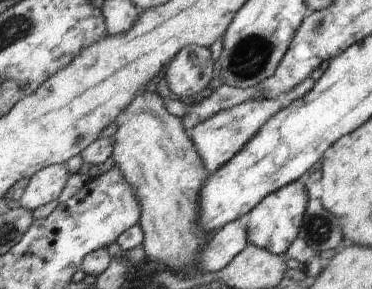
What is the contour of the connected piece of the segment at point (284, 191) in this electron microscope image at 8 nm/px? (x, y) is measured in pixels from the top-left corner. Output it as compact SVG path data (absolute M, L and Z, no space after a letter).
M298 181L291 182L265 196L251 212L245 215L246 224L243 228L246 232L247 242L253 244L256 248L281 256L299 234L306 205L307 194Z

